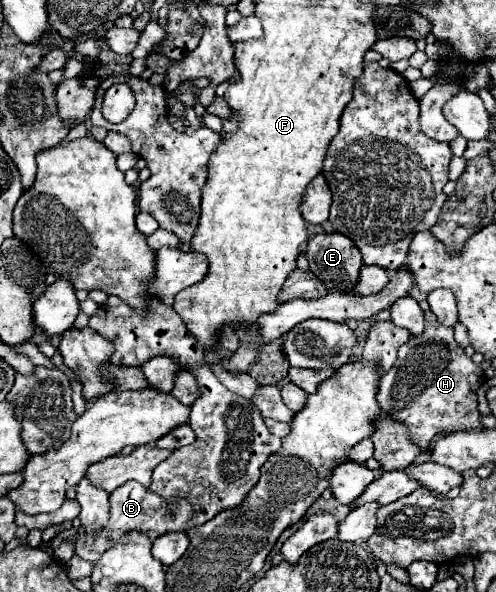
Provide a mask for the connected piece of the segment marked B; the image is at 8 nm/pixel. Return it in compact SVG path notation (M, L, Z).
M128 481L122 487L118 487L116 491L112 491L110 517L108 517L106 525L102 527L102 531L98 531L93 536L81 533L76 541L75 553L90 563L96 563L100 559L100 555L104 553L104 549L110 549L124 533L128 533L132 529L142 531L144 535L148 535L150 541L154 541L156 537L160 537L168 531L182 531L184 525L188 523L188 517L192 517L192 507L188 505L188 501L164 501L162 497L148 493L148 489L144 485L140 485L136 481Z

